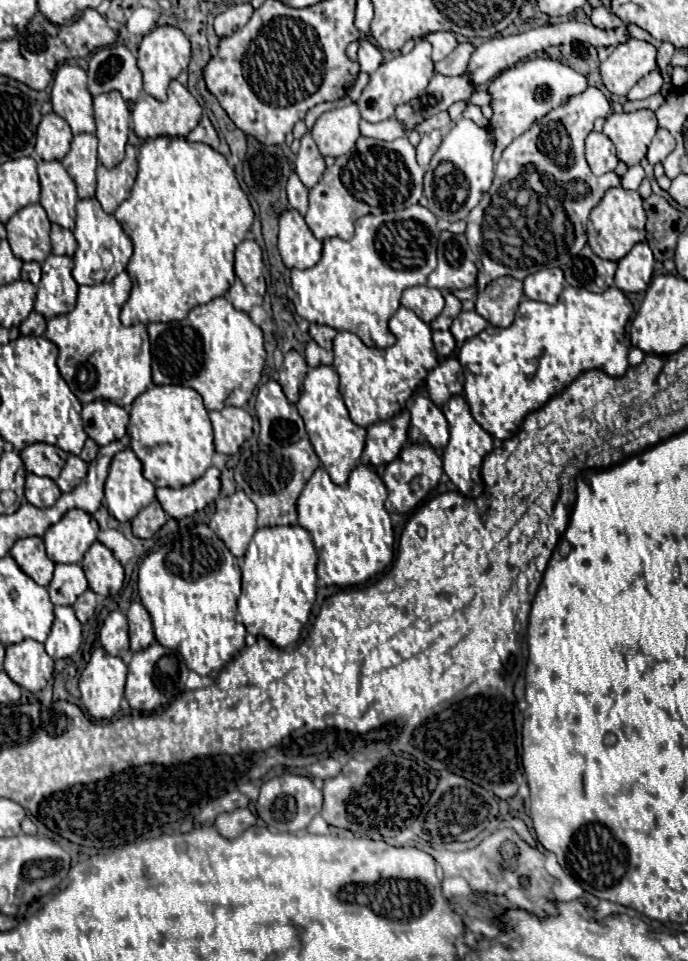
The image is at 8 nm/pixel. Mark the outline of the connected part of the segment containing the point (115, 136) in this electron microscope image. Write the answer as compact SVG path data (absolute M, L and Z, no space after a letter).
M118 91L94 97L94 119L98 137L98 161L116 167L124 159L124 145L130 131L130 111Z

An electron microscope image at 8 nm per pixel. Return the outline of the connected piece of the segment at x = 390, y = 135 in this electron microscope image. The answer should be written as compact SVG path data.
M362 119L360 133L364 137L374 137L374 139L382 139L382 141L394 141L398 137L408 135L406 131L402 131L402 127L396 119L388 119L388 121L380 121L380 123L368 123Z

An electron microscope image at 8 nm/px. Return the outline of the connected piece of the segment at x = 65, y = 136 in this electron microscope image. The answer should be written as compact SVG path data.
M48 113L42 117L36 133L36 153L44 161L62 161L64 155L70 151L70 141L72 141L72 131L68 123L58 117L56 113Z

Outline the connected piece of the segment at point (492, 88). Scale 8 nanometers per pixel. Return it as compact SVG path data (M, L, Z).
M536 57L516 63L510 69L504 69L492 83L488 85L490 93L490 107L492 107L492 119L490 119L490 133L494 137L494 161L500 159L504 147L512 143L518 135L522 135L526 129L532 127L534 121L542 119L550 109L560 107L566 103L572 95L578 95L586 89L586 77L576 73L572 67L568 67L562 61L554 61L548 57Z

